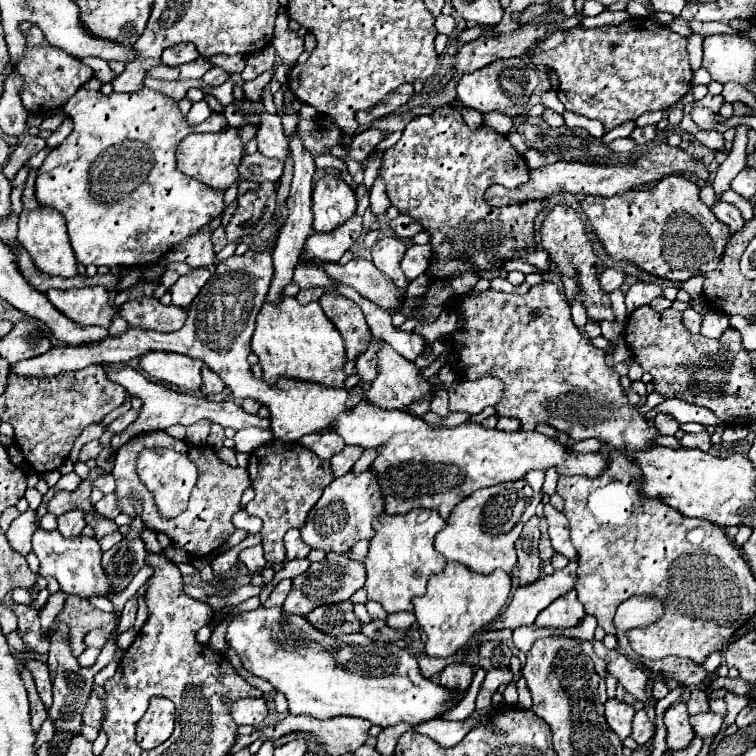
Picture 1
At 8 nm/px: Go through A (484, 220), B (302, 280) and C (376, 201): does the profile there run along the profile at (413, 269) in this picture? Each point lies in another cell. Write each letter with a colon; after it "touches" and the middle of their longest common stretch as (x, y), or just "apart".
A: touches (429, 256)
B: apart
C: apart

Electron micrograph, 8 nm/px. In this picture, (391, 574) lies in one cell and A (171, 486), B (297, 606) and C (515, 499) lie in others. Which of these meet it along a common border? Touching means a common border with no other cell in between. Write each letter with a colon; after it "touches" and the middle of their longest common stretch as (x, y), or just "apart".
A: apart
B: touches (365, 573)
C: touches (435, 546)

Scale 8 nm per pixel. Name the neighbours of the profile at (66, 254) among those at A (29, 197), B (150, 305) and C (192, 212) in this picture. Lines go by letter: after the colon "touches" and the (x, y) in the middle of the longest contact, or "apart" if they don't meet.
A: touches (31, 208)
B: apart
C: touches (66, 228)

